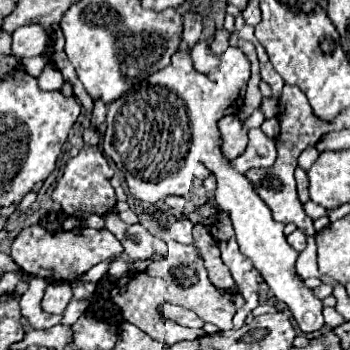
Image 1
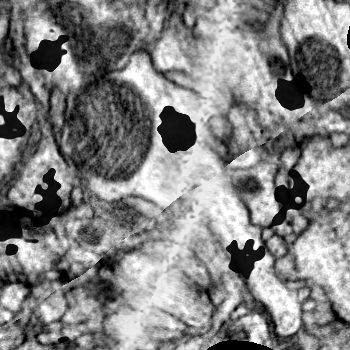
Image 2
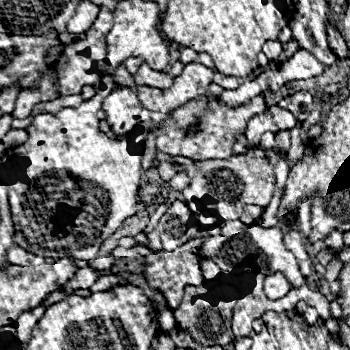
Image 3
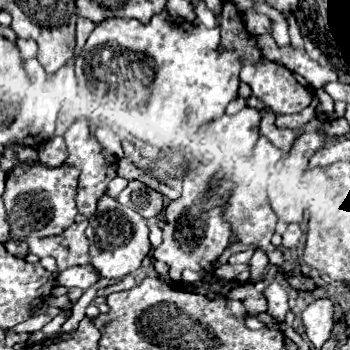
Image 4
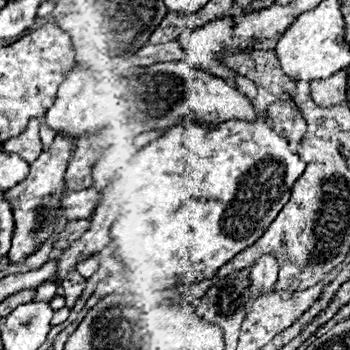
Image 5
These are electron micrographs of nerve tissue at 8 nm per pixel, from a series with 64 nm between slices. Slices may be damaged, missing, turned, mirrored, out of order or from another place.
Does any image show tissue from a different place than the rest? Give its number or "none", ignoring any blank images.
5

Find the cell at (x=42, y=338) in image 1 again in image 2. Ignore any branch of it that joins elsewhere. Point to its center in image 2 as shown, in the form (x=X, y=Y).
(x=52, y=310)

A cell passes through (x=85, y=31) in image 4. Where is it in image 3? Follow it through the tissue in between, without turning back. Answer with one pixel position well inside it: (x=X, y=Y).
(x=15, y=254)

